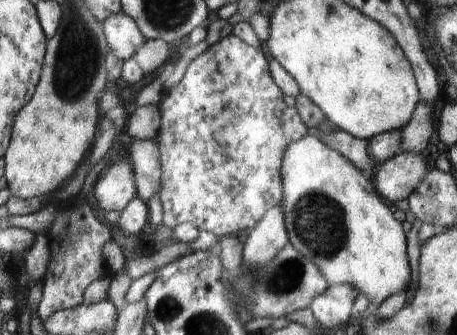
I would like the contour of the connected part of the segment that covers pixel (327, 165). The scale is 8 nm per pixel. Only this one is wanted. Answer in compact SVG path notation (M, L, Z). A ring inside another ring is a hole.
M307 133L291 142L285 149L281 180L286 193L282 212L285 213L291 246L298 249L304 257L314 261L332 285L350 284L359 293L366 294L370 301L375 303L375 308L401 288L401 282L409 274L409 260L405 254L405 232L401 224L393 218L387 204L381 200L373 182L367 180L367 176L359 167L339 151Z

